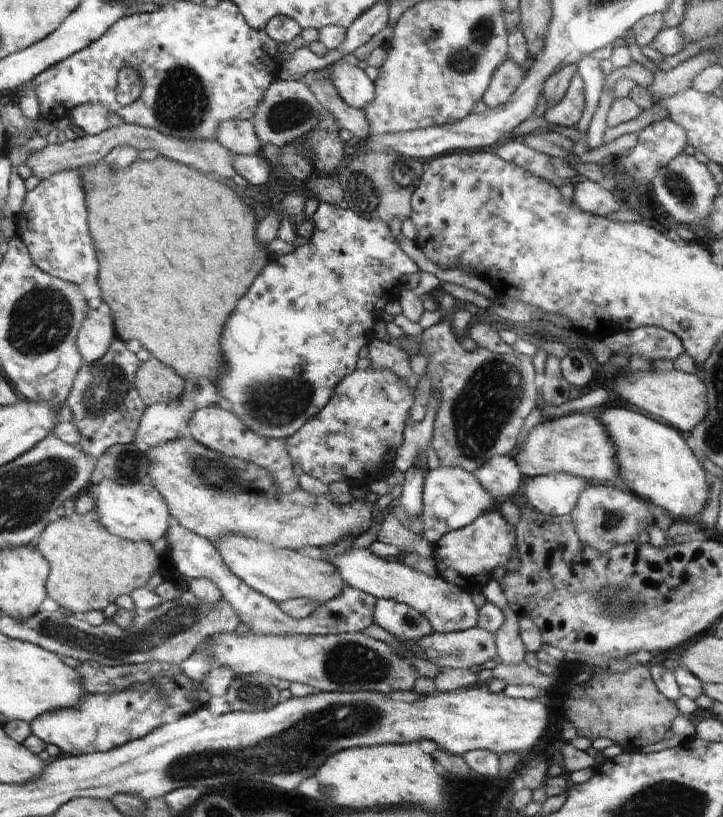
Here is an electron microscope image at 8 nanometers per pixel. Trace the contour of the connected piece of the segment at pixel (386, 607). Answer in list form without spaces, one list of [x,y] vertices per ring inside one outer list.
[[[377,599],[373,622],[388,630],[401,642],[418,642],[435,633],[423,614],[403,602],[392,599]]]

